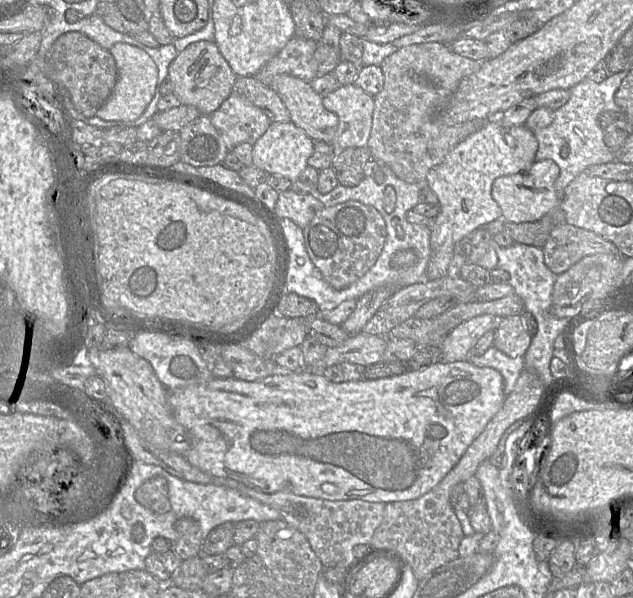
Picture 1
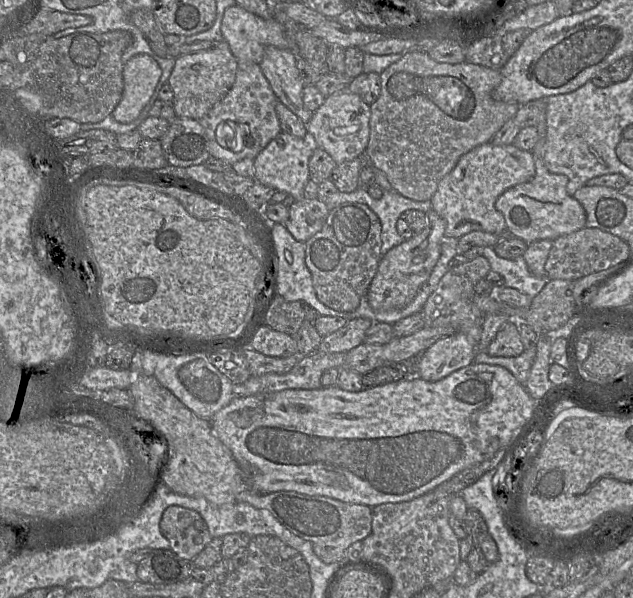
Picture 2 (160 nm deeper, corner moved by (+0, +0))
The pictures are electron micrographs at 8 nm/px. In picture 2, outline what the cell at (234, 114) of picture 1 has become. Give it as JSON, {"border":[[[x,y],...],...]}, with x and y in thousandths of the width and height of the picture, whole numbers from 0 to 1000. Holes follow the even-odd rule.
{"border":[[[378,105],[373,132],[363,151],[348,169],[336,176],[324,194],[313,201],[329,231],[332,261],[349,266],[363,276],[384,264],[403,266],[423,239],[445,219],[434,184],[438,169],[441,167],[415,125],[411,109]],[[374,207],[392,211],[393,222],[403,232],[403,241],[398,246],[385,242],[384,222],[374,212]],[[355,226],[368,229],[365,241],[359,244],[362,249],[346,241],[346,231],[351,236],[351,227],[359,236]]]}

